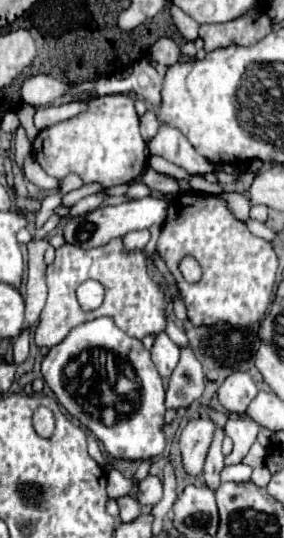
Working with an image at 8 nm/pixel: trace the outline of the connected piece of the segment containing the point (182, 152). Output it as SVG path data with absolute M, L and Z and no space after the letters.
M160 122L158 134L148 142L150 154L158 154L166 160L170 160L172 164L184 168L190 174L206 174L206 172L214 172L214 164L208 162L206 158L202 158L186 140L186 136L174 128L168 126L164 122Z

